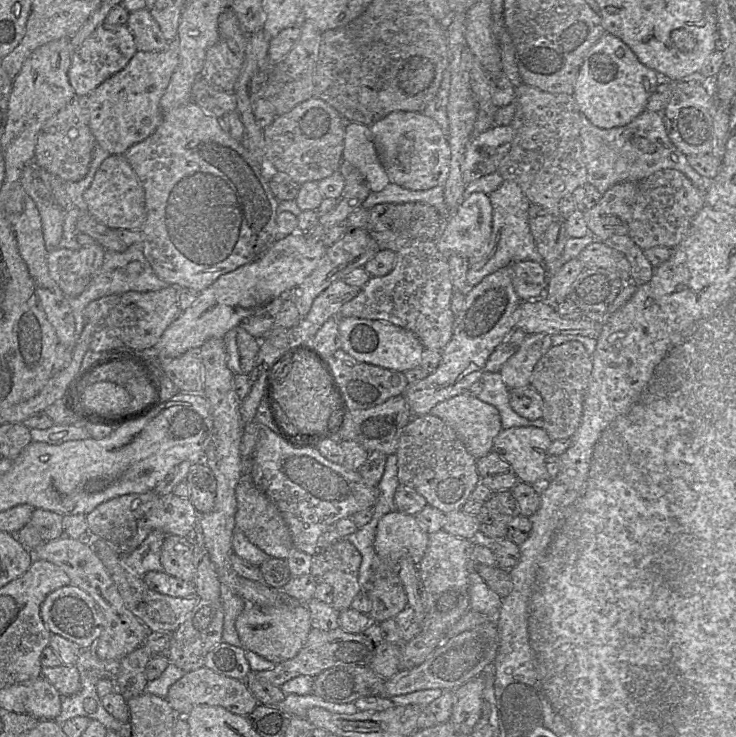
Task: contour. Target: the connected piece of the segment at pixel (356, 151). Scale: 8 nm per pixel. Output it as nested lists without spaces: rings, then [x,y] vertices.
[[[347,124],[343,161],[364,176],[371,192],[380,192],[391,183],[374,143],[371,126]]]

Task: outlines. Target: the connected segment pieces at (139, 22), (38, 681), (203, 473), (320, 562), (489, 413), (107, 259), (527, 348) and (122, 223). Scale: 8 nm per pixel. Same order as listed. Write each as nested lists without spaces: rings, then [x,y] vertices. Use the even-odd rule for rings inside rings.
[[[147,9],[130,12],[126,25],[134,37],[138,51],[160,52],[169,44]]]
[[[40,676],[40,677],[32,680],[32,681],[28,681],[28,682],[25,682],[25,683],[20,683],[20,684],[26,684],[27,685],[27,699],[26,699],[26,712],[27,713],[29,713],[32,716],[38,718],[39,720],[54,720],[54,719],[57,718],[57,716],[61,712],[61,699],[62,699],[62,696],[59,693],[59,691],[48,680],[46,680],[44,677]]]
[[[191,461],[185,481],[188,484],[188,498],[199,513],[213,510],[217,482],[213,471],[203,462]]]
[[[346,538],[333,541],[312,556],[310,575],[318,584],[326,583],[332,587],[332,606],[339,612],[351,608],[353,600],[362,592],[366,592],[359,583],[361,563],[361,553]]]
[[[469,391],[438,403],[430,410],[430,413],[451,426],[467,450],[477,459],[485,457],[493,451],[494,440],[503,429],[498,409],[480,400]]]
[[[139,245],[128,246],[122,252],[106,251],[102,266],[98,270],[97,275],[90,282],[89,286],[76,298],[70,300],[70,305],[75,318],[76,341],[87,322],[85,319],[85,308],[90,302],[111,294],[122,295],[128,291],[158,291],[166,288],[168,285],[167,282],[158,277],[153,271]],[[132,261],[139,261],[141,263],[141,273],[128,273],[124,270],[124,266]]]
[[[526,334],[518,351],[500,370],[505,385],[512,390],[531,384],[536,364],[552,346],[552,336],[549,334]]]
[[[110,155],[101,162],[83,200],[87,212],[103,225],[142,231],[146,216],[144,189],[124,155]]]

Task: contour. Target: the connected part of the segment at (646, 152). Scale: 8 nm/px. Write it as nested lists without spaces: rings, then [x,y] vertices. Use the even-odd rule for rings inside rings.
[[[645,110],[627,126],[601,129],[580,116],[580,138],[582,161],[587,169],[587,183],[595,186],[601,194],[622,181],[639,183],[654,173],[664,169],[682,172],[690,181],[706,193],[706,178],[698,174],[688,162],[688,156],[676,148],[670,140],[665,126],[664,112]]]

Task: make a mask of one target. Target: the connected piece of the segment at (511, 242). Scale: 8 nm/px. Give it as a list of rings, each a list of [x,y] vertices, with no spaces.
[[[496,171],[468,183],[463,193],[464,199],[474,192],[489,194],[493,207],[493,223],[487,254],[477,264],[472,264],[467,272],[468,288],[475,287],[489,274],[515,262],[531,260],[542,263],[543,257],[530,230],[529,208],[531,203],[521,187],[512,180],[504,180],[502,175]]]

